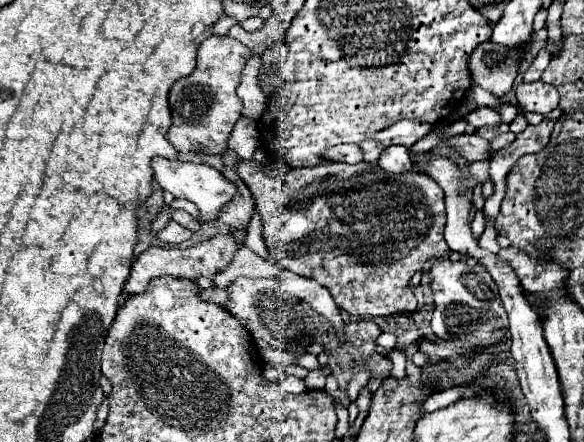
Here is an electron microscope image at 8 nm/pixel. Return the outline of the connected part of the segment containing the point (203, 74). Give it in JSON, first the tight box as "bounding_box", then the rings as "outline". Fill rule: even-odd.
{"bounding_box":[168,36,250,154],"outline":[[[210,36],[200,48],[198,48],[198,64],[196,70],[178,80],[172,90],[170,90],[170,110],[172,110],[172,128],[168,132],[168,140],[170,144],[178,150],[178,152],[202,152],[202,154],[224,154],[228,148],[228,138],[230,132],[234,128],[234,124],[238,122],[238,118],[242,116],[242,100],[236,94],[236,88],[240,84],[240,74],[242,68],[246,64],[246,60],[250,58],[250,50],[232,40],[230,36]]]}

